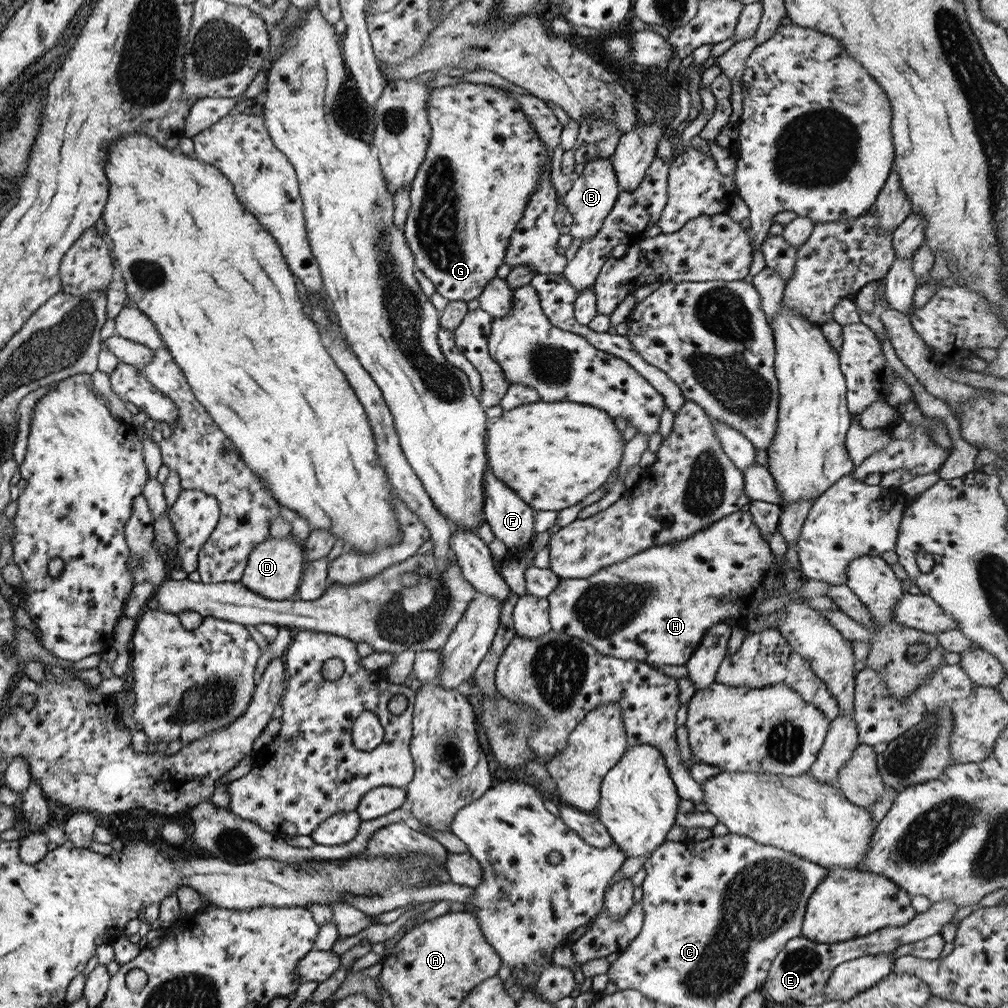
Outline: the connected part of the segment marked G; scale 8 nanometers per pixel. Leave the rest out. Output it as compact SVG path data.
M462 82L443 86L440 89L433 88L431 93L427 95L425 110L427 110L427 124L430 128L429 143L425 149L423 162L419 165L409 186L410 206L402 228L404 241L412 252L415 268L419 269L433 283L435 290L443 298L448 301L469 302L481 294L483 287L489 280L496 277L496 270L504 263L509 236L519 222L520 216L523 215L523 209L527 207L531 193L536 191L536 180L538 180L540 172L544 170L544 166L548 166L548 154L546 153L546 146L537 138L535 130L529 126L527 117L519 110L517 102L511 96L507 96L503 90L499 90L493 85Z

